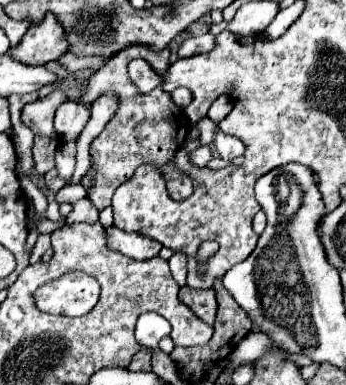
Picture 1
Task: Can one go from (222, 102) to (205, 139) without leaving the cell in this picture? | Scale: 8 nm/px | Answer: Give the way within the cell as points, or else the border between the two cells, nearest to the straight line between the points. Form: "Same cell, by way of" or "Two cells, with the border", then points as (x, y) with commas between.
Two cells, with the border (207, 116), (212, 121), (215, 121), (217, 124), (220, 125)

